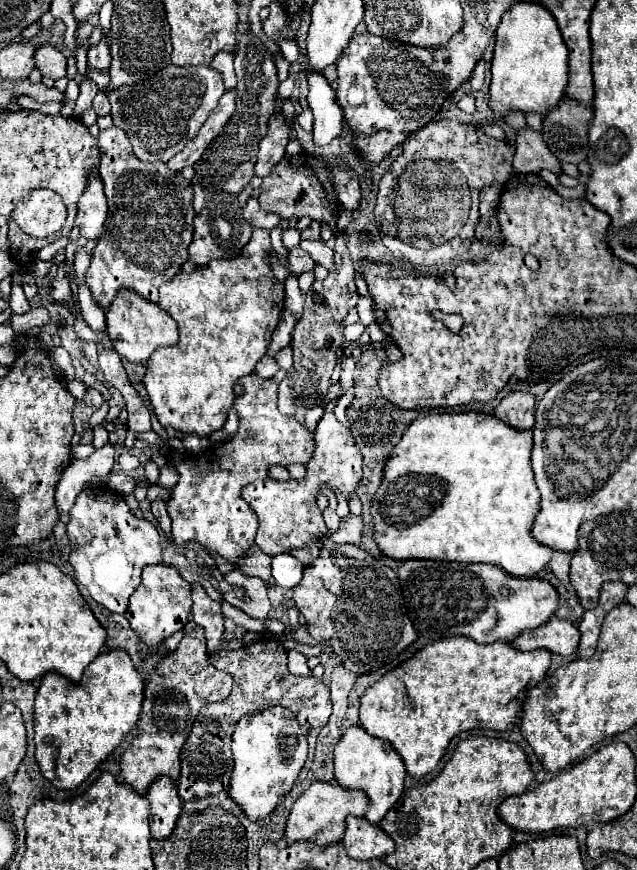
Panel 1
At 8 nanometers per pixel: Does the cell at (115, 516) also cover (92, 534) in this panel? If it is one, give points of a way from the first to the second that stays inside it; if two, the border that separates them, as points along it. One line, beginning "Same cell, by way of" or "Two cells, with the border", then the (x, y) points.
Same cell, by way of (106, 526)

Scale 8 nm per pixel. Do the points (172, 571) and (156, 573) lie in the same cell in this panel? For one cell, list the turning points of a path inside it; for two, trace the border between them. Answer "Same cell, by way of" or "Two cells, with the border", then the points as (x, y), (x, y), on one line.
Same cell, by way of (164, 569)

